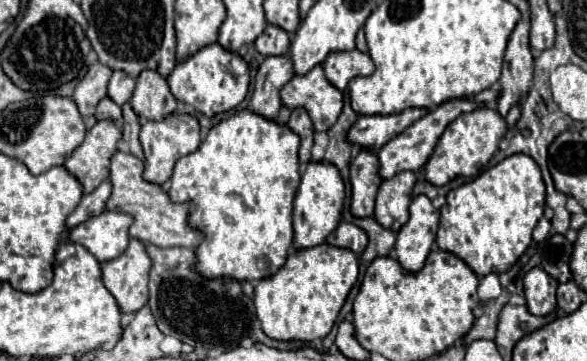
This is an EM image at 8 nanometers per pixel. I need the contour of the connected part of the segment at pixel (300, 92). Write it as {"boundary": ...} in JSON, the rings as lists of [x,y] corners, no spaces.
{"boundary":[[[316,65],[316,67],[314,67],[310,73],[306,73],[306,75],[294,75],[294,77],[282,87],[280,99],[282,99],[282,105],[288,107],[290,111],[294,111],[294,109],[298,109],[298,107],[306,109],[308,115],[310,115],[310,119],[312,119],[312,123],[314,123],[314,129],[316,129],[316,131],[328,131],[328,129],[336,123],[336,119],[338,119],[338,115],[340,115],[340,111],[342,111],[342,93],[336,91],[336,87],[332,87],[332,83],[328,83],[322,65]]]}

